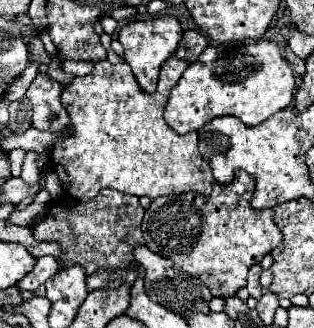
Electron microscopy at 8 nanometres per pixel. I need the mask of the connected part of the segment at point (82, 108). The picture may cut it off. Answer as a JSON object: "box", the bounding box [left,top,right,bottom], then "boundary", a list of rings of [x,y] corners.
{"box":[52,56,214,202],"boundary":[[[170,56],[162,66],[154,94],[146,94],[138,88],[134,74],[124,60],[118,64],[100,60],[88,76],[74,78],[64,88],[62,104],[70,114],[74,136],[54,146],[52,158],[60,158],[58,170],[64,174],[62,186],[70,188],[70,196],[86,202],[102,188],[114,188],[138,198],[184,192],[210,194],[214,176],[210,174],[208,162],[198,152],[198,132],[180,136],[162,116],[170,90],[178,84],[188,66],[186,60]]]}

